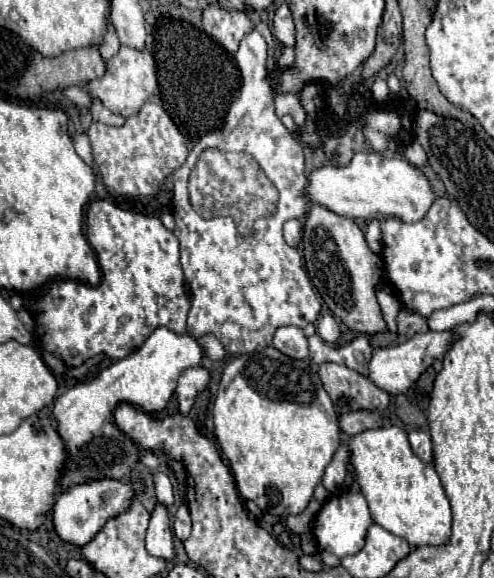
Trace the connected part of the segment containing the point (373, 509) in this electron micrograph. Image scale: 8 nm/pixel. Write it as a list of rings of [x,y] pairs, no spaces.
[[[382,427],[382,429],[368,429],[358,433],[356,437],[350,439],[350,465],[356,473],[356,479],[360,483],[362,495],[368,501],[370,515],[374,523],[382,525],[386,531],[392,535],[398,535],[408,541],[410,547],[426,547],[426,545],[446,545],[450,543],[450,533],[452,533],[452,509],[450,501],[444,493],[444,487],[440,483],[440,477],[434,469],[434,463],[424,463],[418,455],[414,455],[408,435],[400,427]]]

